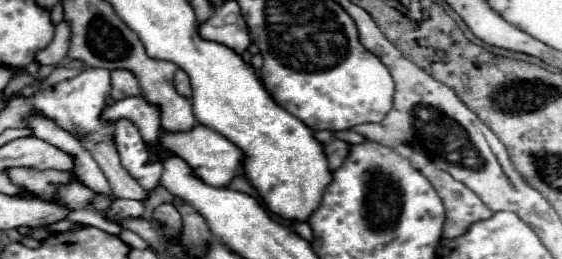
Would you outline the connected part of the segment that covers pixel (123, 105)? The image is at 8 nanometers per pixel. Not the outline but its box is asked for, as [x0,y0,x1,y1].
[104,98,162,144]

